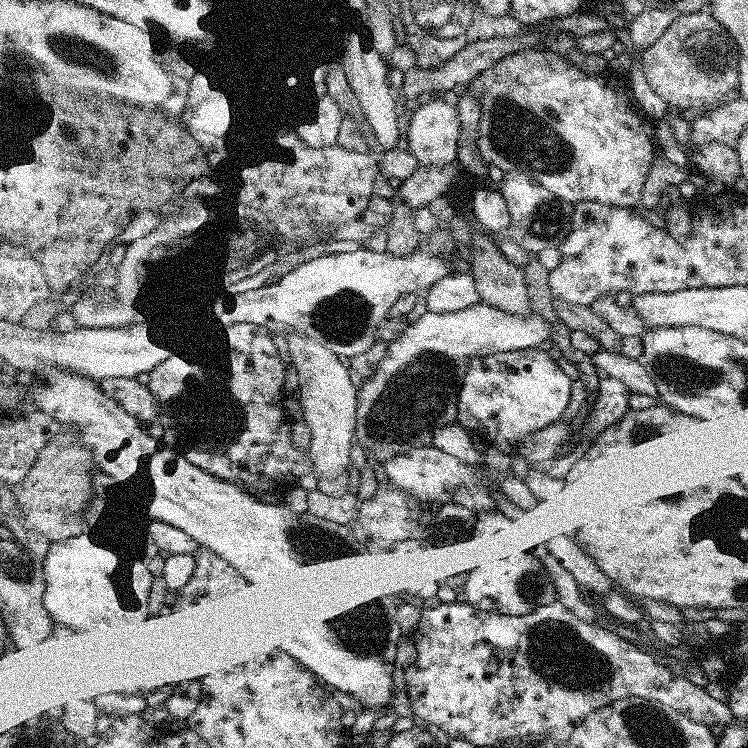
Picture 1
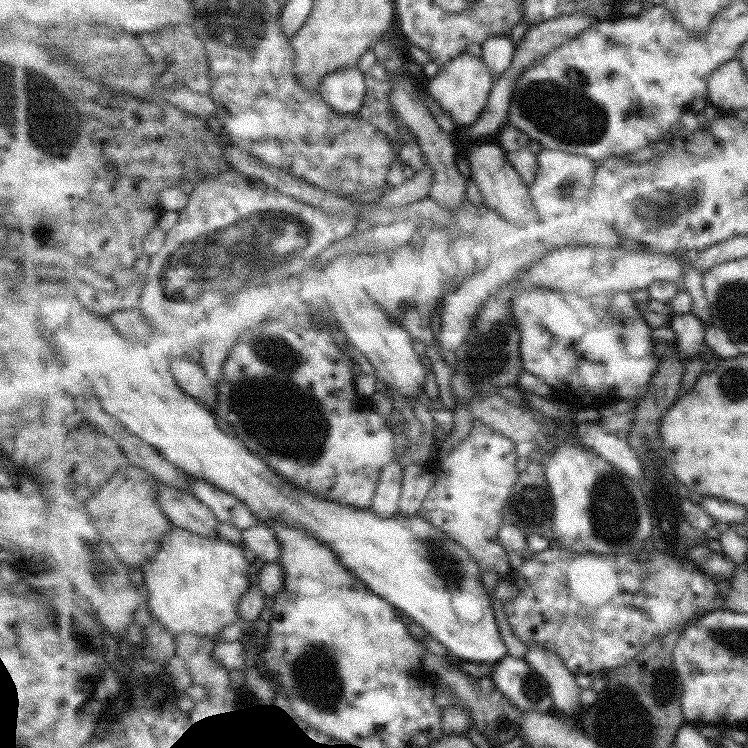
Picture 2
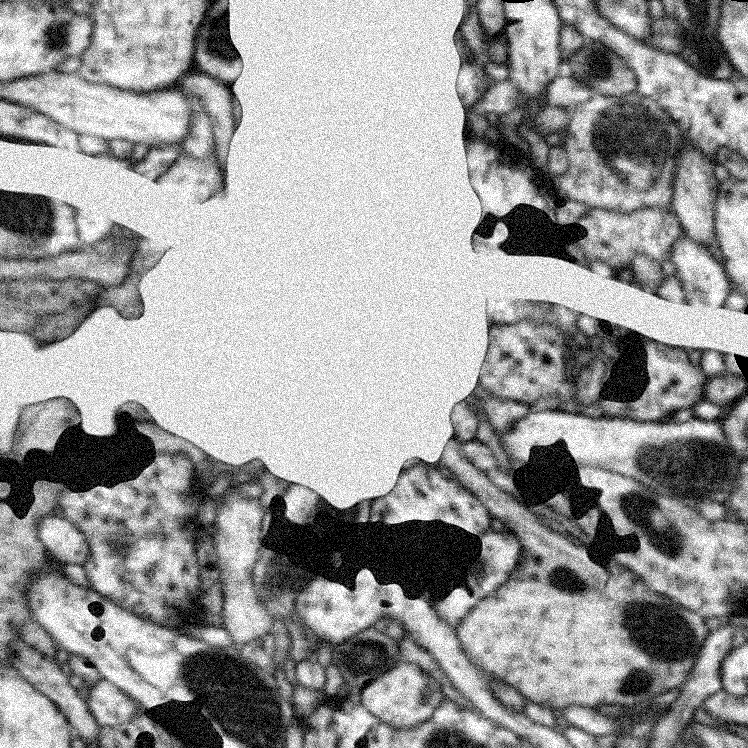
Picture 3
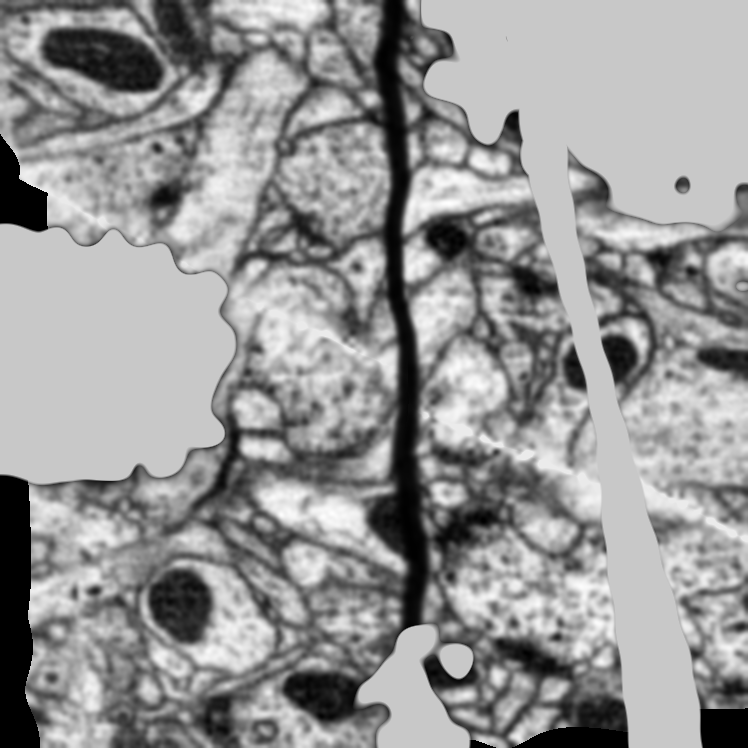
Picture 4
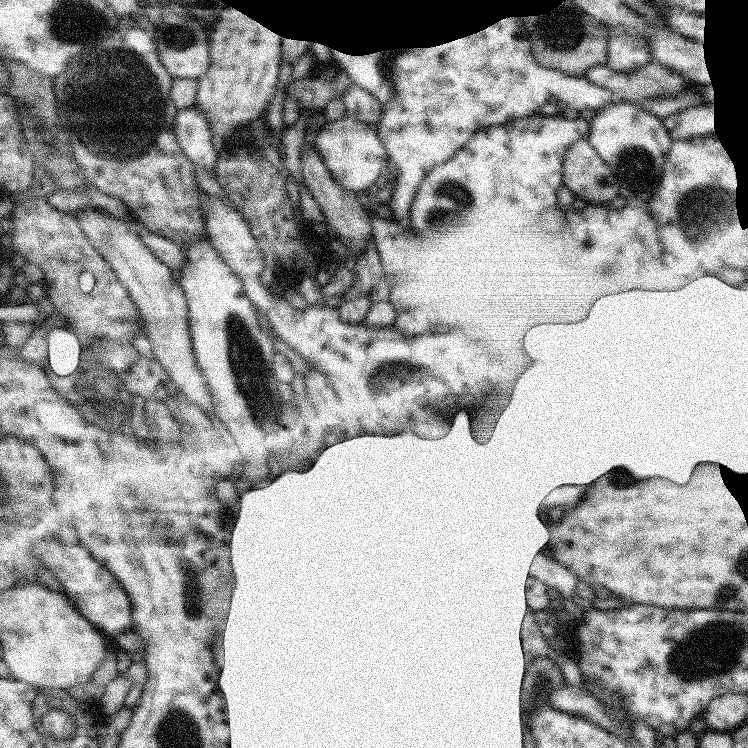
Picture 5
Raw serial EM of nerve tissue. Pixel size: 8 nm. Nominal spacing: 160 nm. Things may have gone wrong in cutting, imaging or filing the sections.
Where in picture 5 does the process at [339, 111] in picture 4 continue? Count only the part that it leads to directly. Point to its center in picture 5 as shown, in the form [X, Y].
[194, 131]

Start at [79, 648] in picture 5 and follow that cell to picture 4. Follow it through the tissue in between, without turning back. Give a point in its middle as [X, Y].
[209, 611]

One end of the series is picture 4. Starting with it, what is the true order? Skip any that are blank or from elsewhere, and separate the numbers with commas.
4, 3, 1, 2, 5

